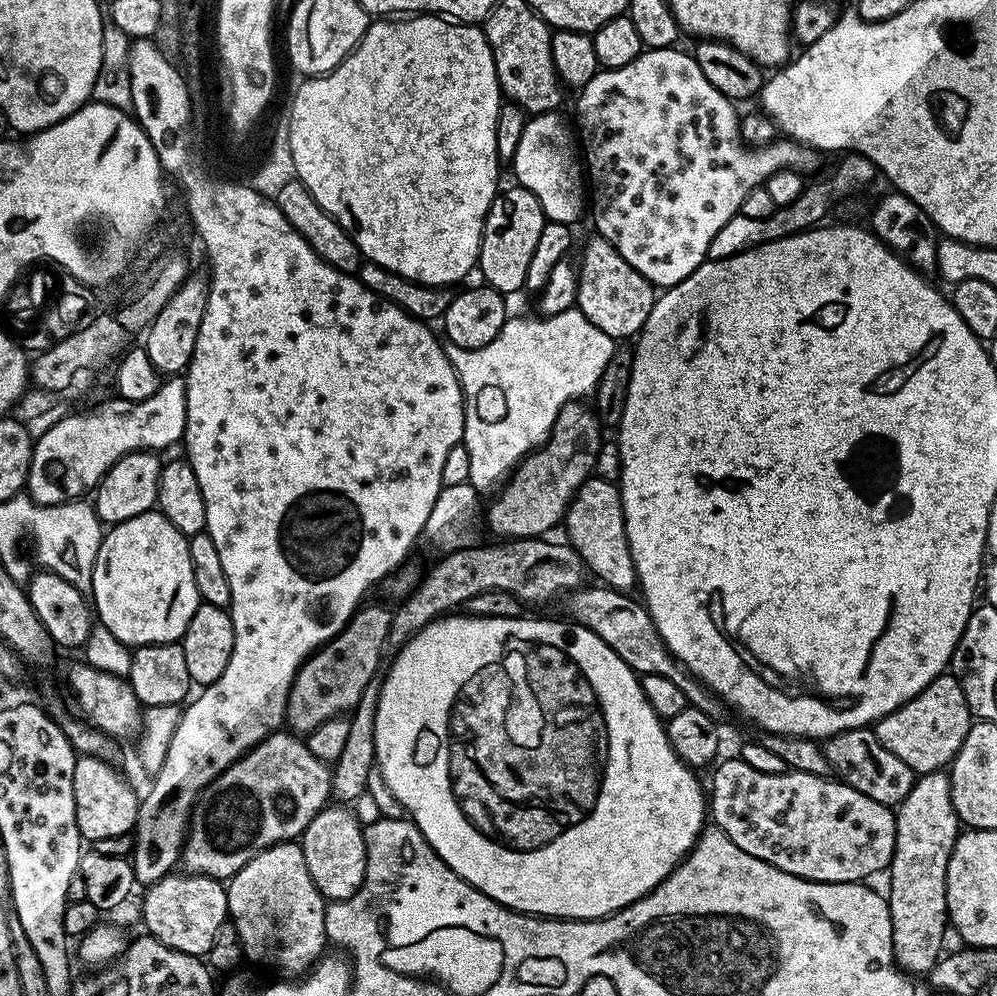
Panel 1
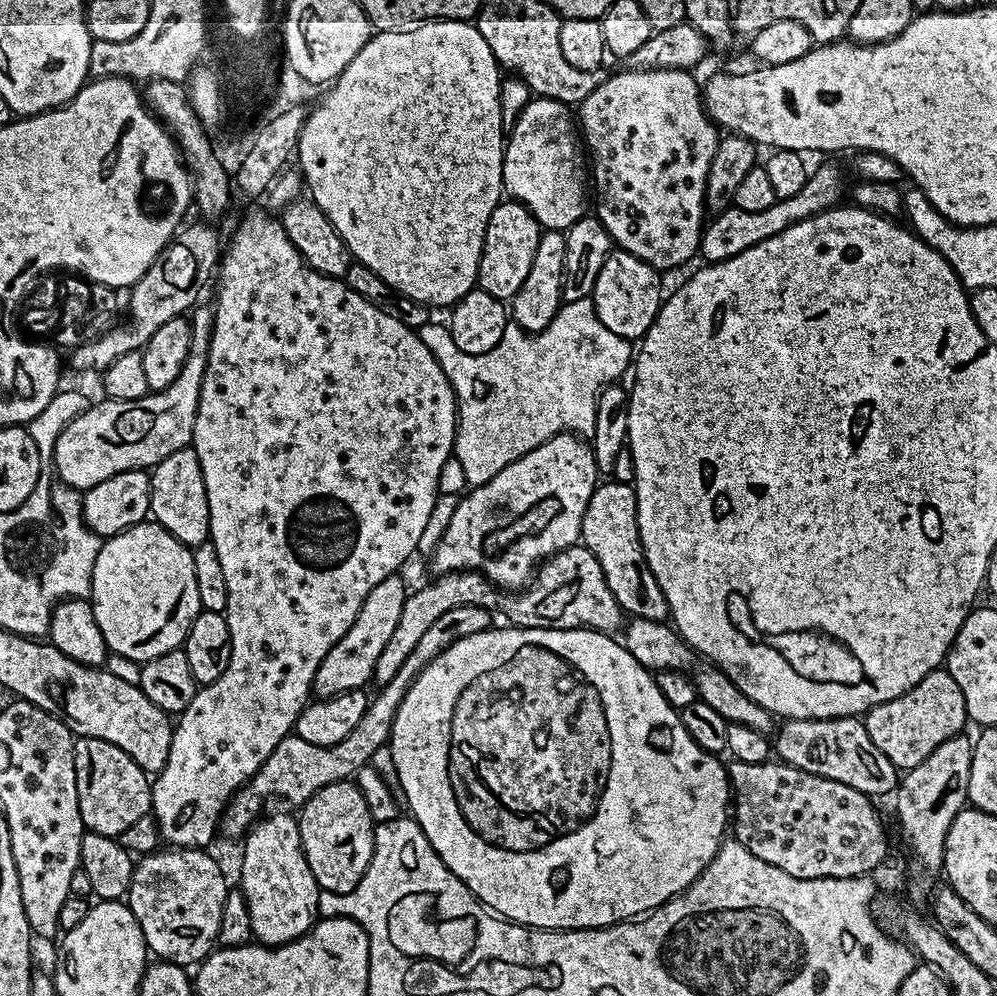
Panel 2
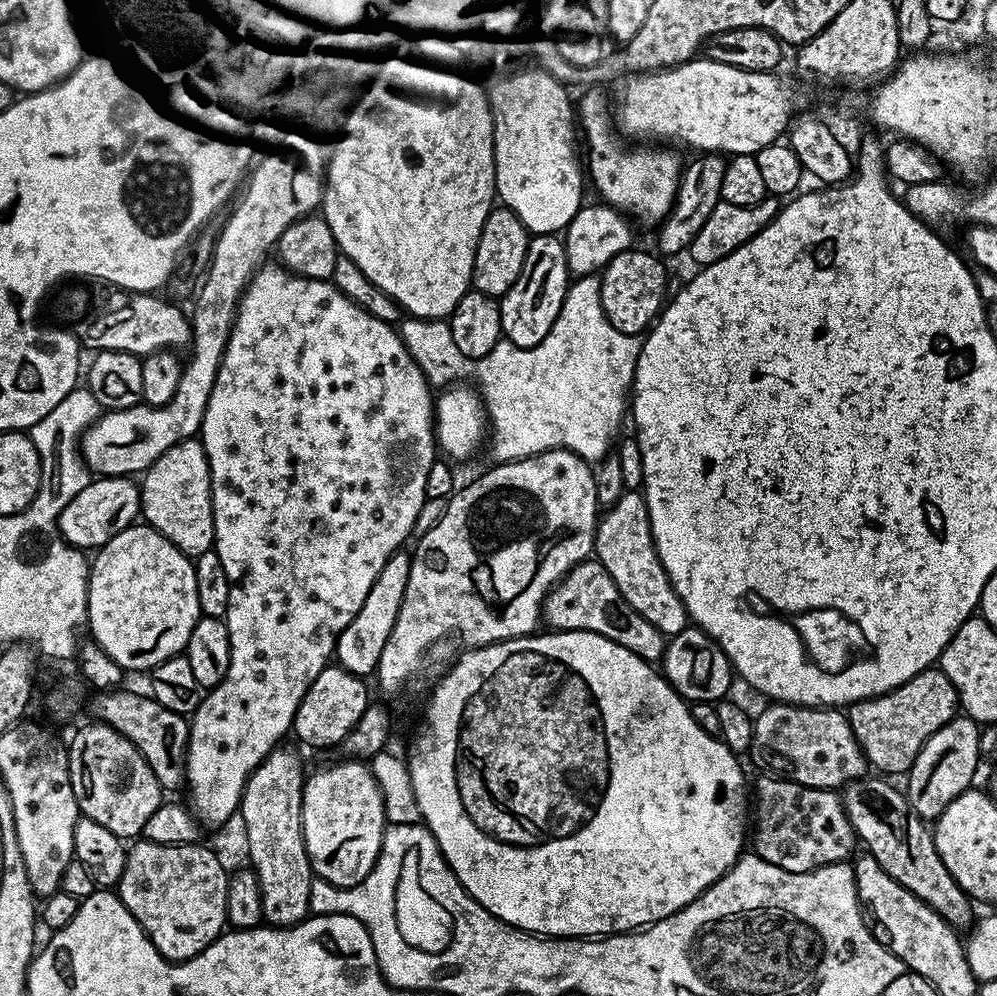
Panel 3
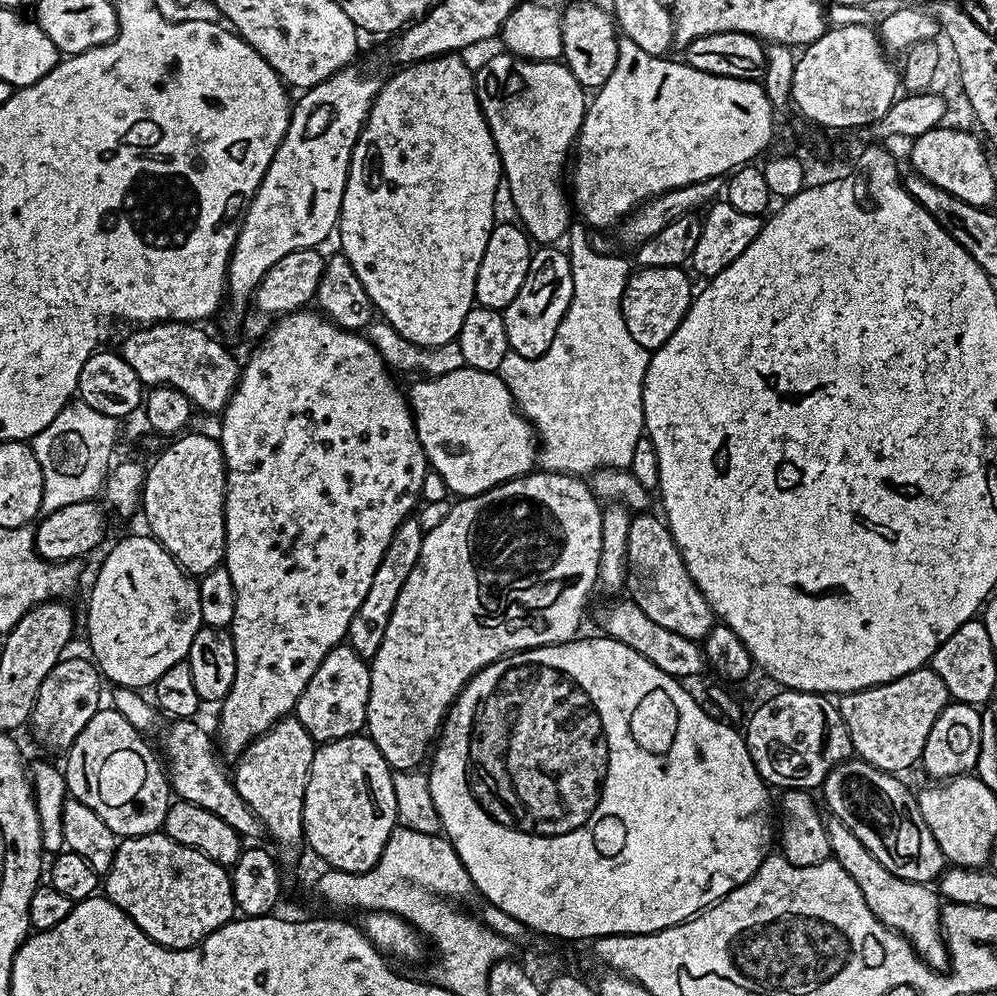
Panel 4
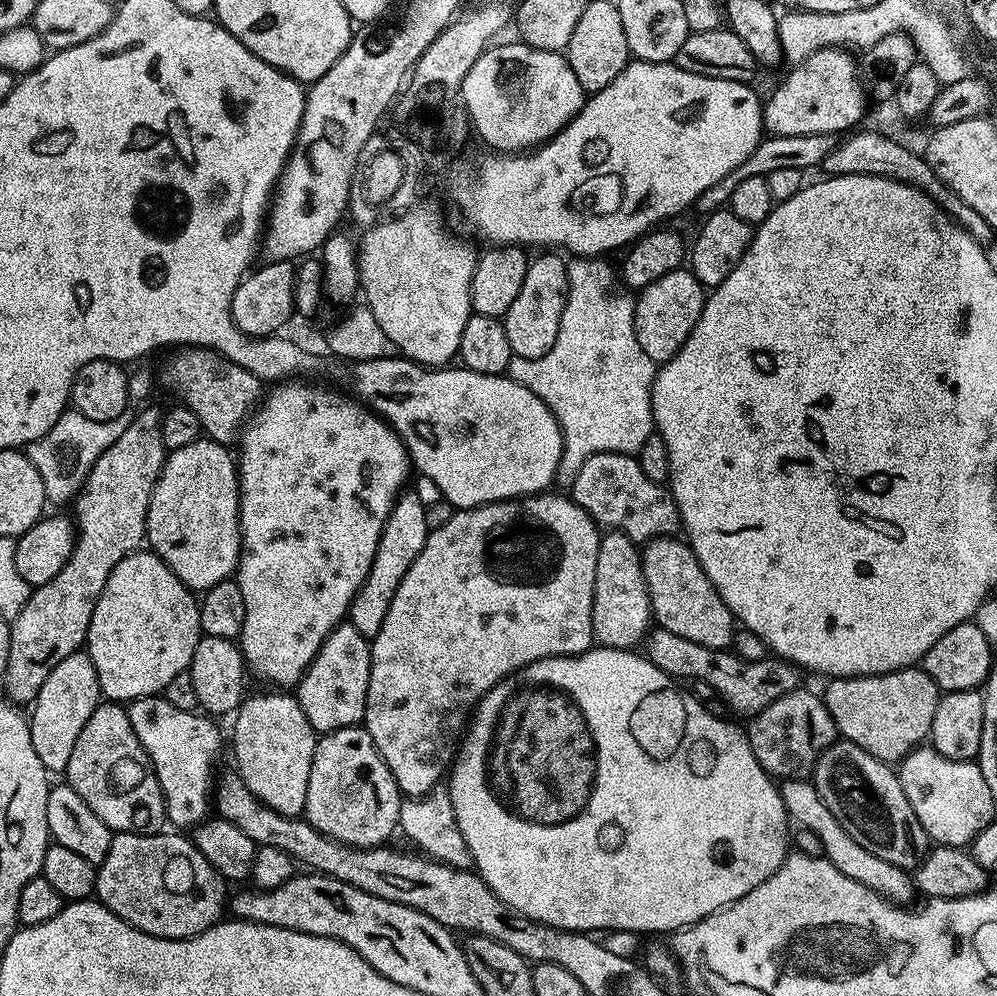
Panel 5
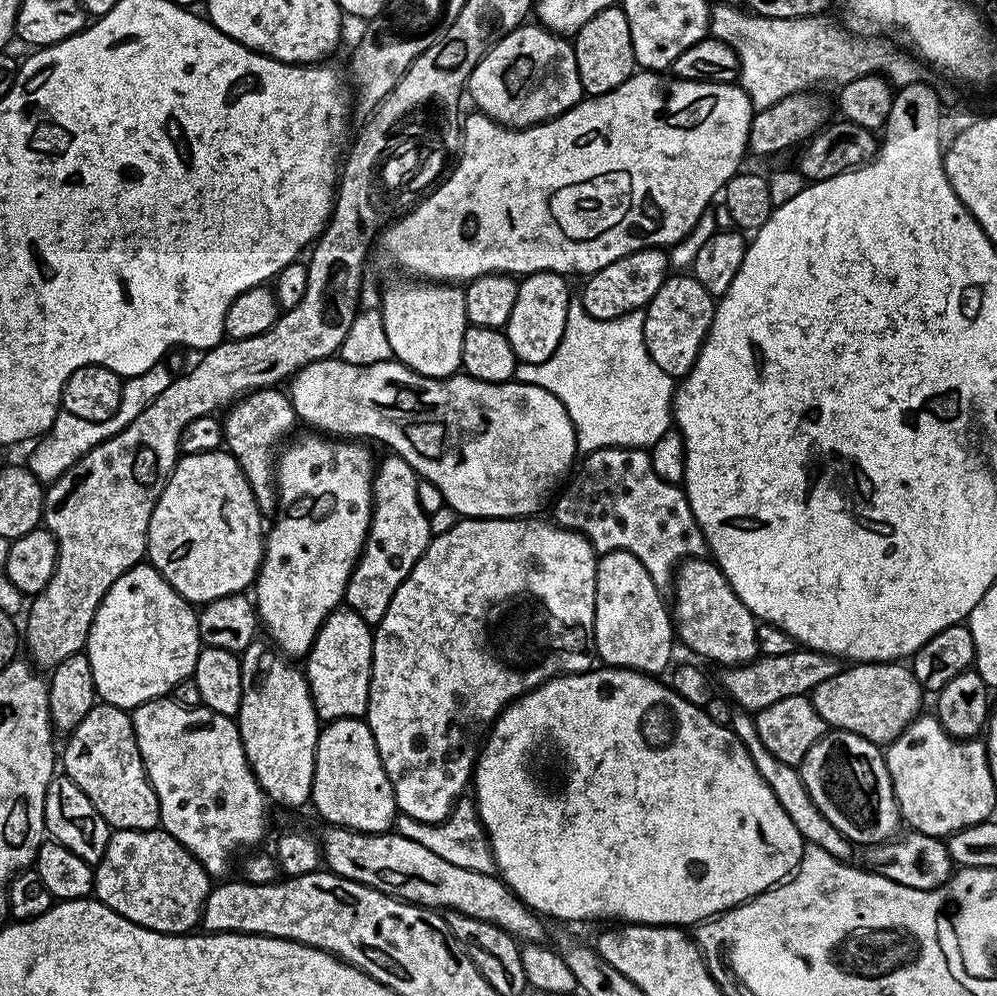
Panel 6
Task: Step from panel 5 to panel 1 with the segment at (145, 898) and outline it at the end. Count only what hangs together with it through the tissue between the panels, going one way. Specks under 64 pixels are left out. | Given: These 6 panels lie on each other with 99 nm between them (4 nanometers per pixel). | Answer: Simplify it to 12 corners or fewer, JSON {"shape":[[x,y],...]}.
{"shape":[[213,876],[147,885],[147,935],[207,957],[229,919]]}

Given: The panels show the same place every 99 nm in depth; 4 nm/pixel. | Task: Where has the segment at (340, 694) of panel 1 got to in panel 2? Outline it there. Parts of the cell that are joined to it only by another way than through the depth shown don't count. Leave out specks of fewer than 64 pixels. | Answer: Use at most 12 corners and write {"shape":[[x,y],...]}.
{"shape":[[387,576],[322,658],[311,691],[365,687],[402,616],[406,587]]}

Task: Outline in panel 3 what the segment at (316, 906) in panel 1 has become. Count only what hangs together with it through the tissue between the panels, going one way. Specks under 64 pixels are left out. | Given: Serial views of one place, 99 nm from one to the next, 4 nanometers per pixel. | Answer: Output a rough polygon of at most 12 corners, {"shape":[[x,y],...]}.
{"shape":[[284,747],[248,776],[238,809],[264,920],[309,915],[300,821],[306,771]]}

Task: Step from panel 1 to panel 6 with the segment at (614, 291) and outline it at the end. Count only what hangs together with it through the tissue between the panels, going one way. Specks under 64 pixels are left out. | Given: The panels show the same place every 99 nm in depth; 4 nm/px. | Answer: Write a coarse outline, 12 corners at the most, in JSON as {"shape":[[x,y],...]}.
{"shape":[[672,274],[643,309],[658,370],[687,376],[712,325],[714,297]]}

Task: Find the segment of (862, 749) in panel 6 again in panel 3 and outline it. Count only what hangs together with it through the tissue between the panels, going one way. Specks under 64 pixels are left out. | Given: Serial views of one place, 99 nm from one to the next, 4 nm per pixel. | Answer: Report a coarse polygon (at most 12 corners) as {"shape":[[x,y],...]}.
{"shape":[[884,778],[842,792],[859,843],[957,930],[973,901]]}

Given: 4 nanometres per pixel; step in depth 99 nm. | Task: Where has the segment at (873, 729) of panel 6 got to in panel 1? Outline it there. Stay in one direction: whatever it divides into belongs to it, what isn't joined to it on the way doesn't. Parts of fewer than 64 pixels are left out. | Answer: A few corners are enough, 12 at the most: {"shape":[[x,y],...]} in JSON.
{"shape":[[942,674],[874,731],[912,772],[951,765],[974,717]]}

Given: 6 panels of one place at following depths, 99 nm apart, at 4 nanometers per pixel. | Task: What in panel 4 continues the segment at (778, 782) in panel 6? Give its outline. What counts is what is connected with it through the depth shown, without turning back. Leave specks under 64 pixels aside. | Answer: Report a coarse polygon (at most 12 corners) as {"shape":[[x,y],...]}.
{"shape":[[838,817],[832,856],[929,968],[949,967],[935,887],[890,874]]}

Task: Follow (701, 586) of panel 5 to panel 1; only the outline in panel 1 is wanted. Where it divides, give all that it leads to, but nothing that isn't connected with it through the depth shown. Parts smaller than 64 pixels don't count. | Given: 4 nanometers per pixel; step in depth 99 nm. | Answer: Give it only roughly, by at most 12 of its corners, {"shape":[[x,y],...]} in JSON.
{"shape":[[591,475],[562,528],[605,588],[637,587],[619,487]]}

